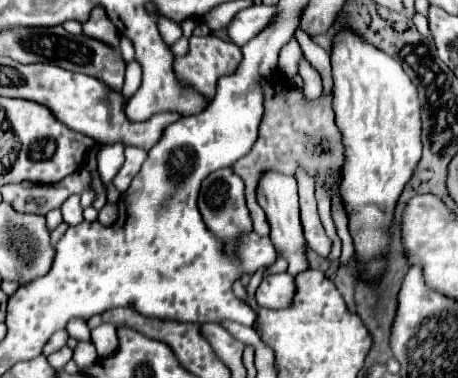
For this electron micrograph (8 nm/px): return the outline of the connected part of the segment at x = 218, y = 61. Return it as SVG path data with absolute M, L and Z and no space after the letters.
M213 35L191 37L189 39L189 53L183 55L183 57L177 57L173 61L173 71L175 71L175 77L179 79L179 83L199 91L207 99L207 105L209 105L215 99L215 89L217 89L219 77L235 73L241 59L243 59L243 55L241 55L239 47L233 45L233 43L221 41L221 39L213 37Z

